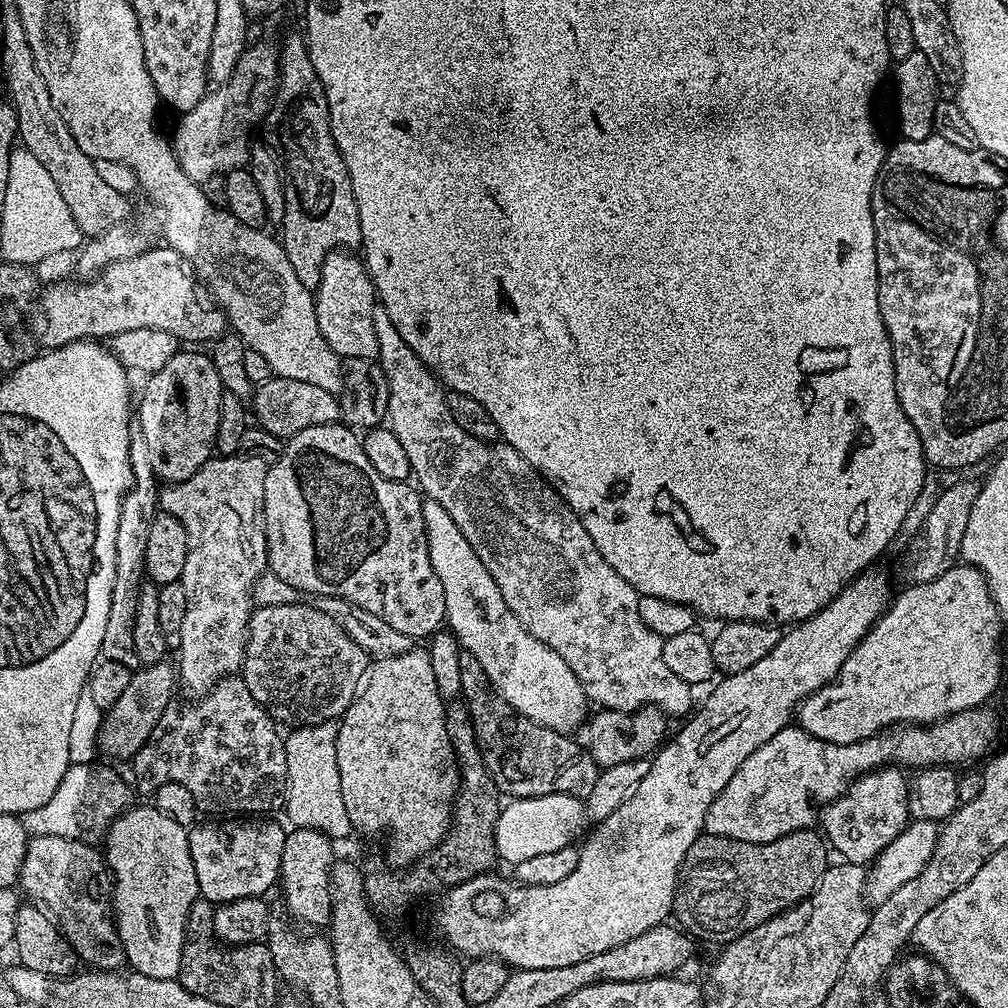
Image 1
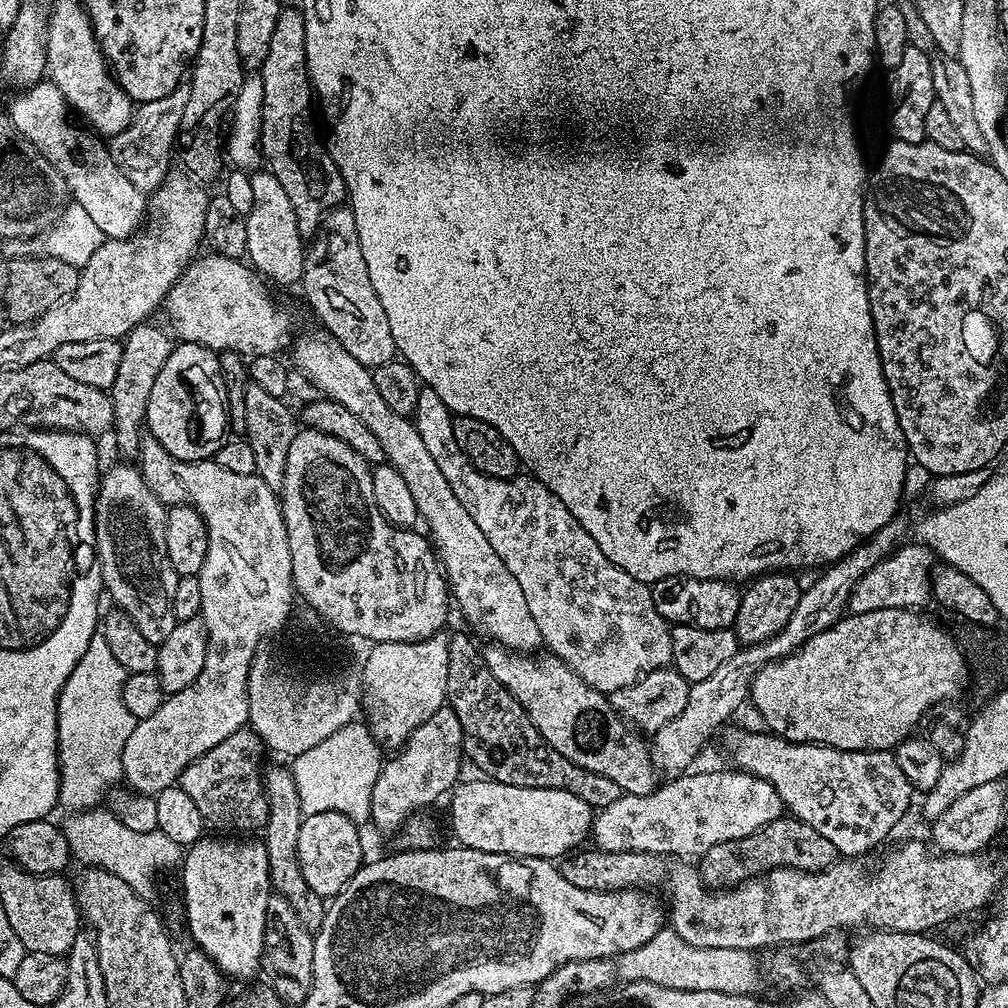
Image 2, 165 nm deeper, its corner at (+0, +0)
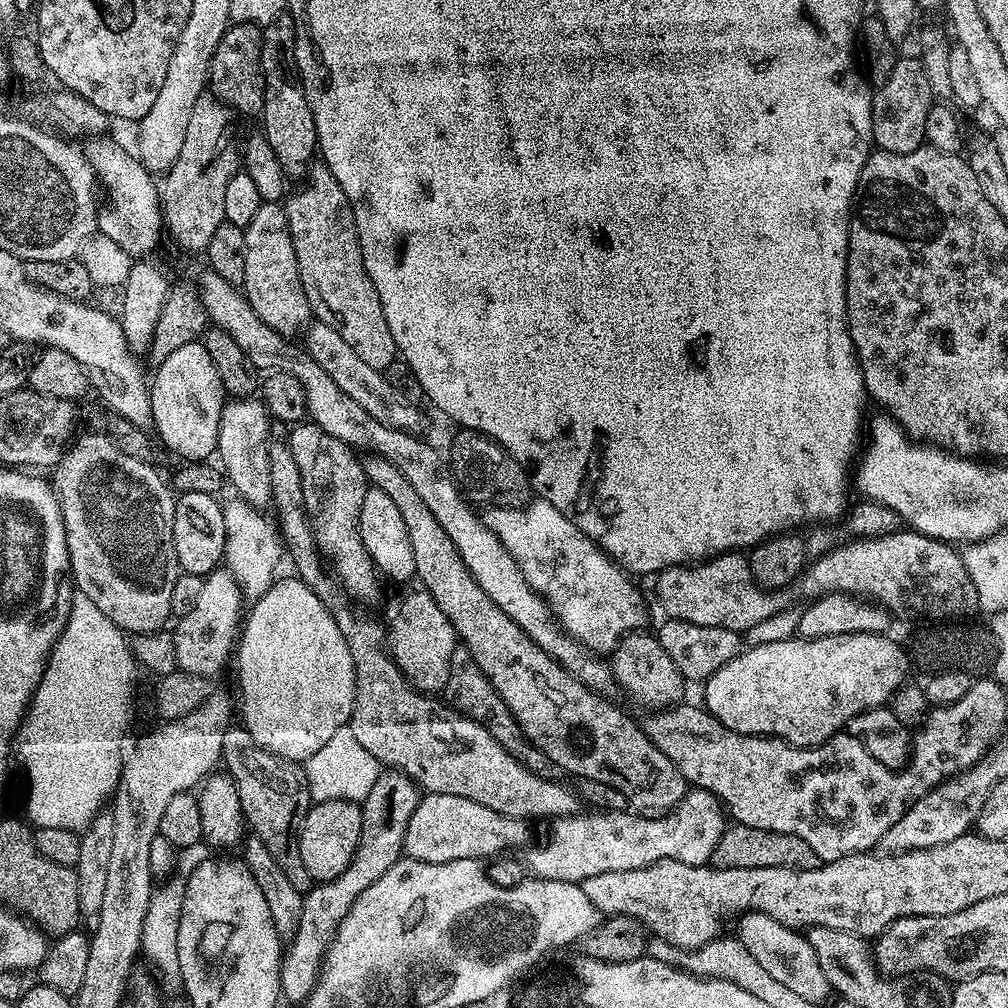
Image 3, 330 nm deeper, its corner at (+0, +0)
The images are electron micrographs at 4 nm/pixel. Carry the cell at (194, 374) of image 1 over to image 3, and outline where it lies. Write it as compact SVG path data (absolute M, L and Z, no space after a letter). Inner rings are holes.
M202 342L187 344L179 350L174 350L166 362L155 369L156 377L151 377L150 391L152 394L152 428L159 443L164 444L176 456L181 456L184 462L204 462L216 450L218 442L218 422L222 418L222 410L226 403L226 393L222 386L222 378L218 374L218 366L214 366L211 352L206 350Z

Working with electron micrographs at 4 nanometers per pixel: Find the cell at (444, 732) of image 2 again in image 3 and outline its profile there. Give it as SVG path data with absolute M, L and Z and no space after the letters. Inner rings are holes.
M391 770L381 771L378 782L374 782L374 790L370 790L362 802L362 834L350 866L346 866L338 878L317 883L305 895L302 922L298 922L298 930L291 937L289 944L292 945L283 949L280 962L280 990L285 1001L303 1005L315 991L329 948L335 943L336 932L350 914L350 908L366 886L374 886L374 882L405 855L407 826L421 797L421 789L409 776Z

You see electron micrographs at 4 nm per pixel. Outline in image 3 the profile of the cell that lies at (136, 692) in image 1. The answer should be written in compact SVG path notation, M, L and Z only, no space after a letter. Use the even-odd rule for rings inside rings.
M217 570L204 577L204 585L194 610L175 621L176 628L172 632L179 671L216 678L230 664L234 656L234 645L238 640L238 629L242 624L240 600L242 601L242 589L231 572Z

